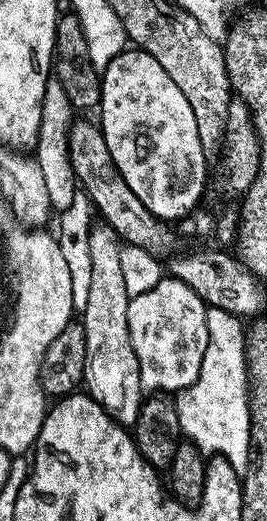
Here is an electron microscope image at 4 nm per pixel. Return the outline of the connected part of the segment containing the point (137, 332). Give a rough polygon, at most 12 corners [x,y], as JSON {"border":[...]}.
{"border":[[161,277],[128,304],[140,389],[172,396],[202,368],[209,307]]}

